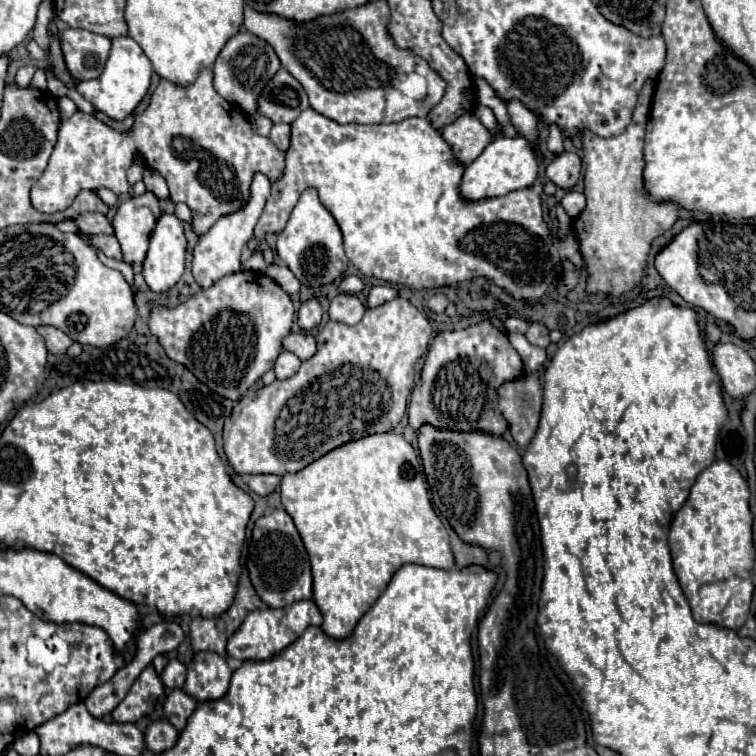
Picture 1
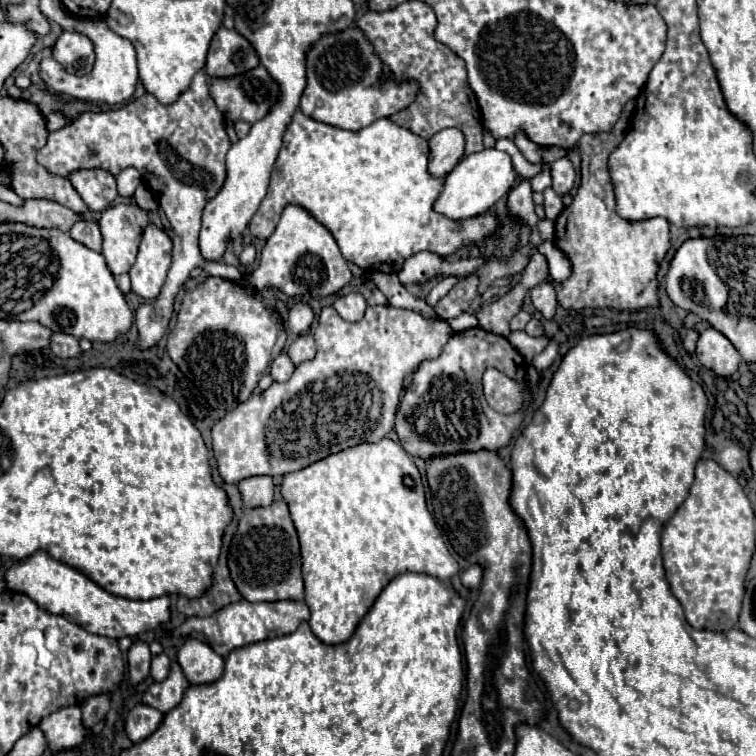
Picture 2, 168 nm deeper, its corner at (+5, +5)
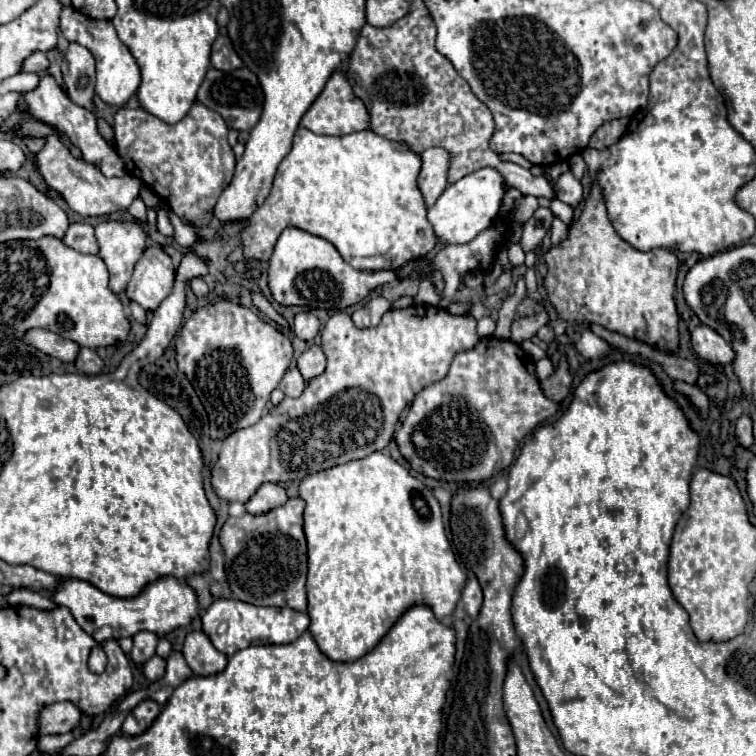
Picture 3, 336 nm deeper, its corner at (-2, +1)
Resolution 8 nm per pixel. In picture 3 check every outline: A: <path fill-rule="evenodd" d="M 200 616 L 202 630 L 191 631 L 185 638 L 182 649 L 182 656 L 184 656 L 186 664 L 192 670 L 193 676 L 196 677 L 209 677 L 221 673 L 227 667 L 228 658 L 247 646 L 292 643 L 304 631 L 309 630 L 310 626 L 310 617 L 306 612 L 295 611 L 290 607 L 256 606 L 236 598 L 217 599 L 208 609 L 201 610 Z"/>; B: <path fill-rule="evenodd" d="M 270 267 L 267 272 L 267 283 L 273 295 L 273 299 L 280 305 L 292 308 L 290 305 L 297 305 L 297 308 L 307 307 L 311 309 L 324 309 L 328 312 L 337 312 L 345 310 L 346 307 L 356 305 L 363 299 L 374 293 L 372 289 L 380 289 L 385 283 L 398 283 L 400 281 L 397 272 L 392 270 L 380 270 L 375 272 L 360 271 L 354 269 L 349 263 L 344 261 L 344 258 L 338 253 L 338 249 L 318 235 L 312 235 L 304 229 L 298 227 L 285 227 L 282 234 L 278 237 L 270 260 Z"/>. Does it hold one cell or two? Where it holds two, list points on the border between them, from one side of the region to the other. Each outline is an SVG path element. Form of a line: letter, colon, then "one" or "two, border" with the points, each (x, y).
A: two, border (202, 630), (210, 642), (227, 658)
B: one

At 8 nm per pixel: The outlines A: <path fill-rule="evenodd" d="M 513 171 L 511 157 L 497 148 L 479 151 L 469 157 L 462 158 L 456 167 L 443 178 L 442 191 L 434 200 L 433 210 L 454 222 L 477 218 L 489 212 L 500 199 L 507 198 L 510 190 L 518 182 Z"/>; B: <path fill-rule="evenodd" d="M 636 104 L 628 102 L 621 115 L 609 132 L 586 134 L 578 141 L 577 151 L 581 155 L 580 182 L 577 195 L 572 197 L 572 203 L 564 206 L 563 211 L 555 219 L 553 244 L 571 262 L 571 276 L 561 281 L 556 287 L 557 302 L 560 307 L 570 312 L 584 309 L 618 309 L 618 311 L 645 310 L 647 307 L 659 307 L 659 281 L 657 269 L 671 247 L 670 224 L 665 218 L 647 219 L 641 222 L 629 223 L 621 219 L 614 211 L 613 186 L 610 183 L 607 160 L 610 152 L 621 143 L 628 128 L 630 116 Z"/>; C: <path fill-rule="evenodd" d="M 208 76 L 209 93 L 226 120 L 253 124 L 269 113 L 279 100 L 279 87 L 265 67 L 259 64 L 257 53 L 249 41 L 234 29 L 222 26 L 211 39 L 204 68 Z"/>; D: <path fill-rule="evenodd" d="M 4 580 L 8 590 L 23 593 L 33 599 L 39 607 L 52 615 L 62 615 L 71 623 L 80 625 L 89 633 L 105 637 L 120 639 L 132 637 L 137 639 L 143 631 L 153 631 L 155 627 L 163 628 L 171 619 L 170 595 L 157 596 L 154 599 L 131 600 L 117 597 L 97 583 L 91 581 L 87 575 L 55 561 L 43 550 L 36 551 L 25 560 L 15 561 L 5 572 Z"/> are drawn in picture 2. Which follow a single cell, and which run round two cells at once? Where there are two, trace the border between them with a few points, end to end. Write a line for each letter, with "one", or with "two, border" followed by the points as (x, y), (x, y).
A: one
B: one
C: two, border (259, 65), (227, 77), (208, 77)
D: one

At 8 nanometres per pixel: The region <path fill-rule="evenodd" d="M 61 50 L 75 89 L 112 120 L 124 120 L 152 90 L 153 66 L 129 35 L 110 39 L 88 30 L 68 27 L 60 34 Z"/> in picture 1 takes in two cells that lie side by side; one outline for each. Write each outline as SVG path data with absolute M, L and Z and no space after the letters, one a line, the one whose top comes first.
M68 27L60 34L61 50L73 82L95 80L104 72L112 41L107 36Z
M129 35L113 38L110 56L105 64L104 72L95 80L74 82L75 89L89 100L91 104L112 120L124 120L136 110L144 96L152 90L154 79L153 66L139 44Z

